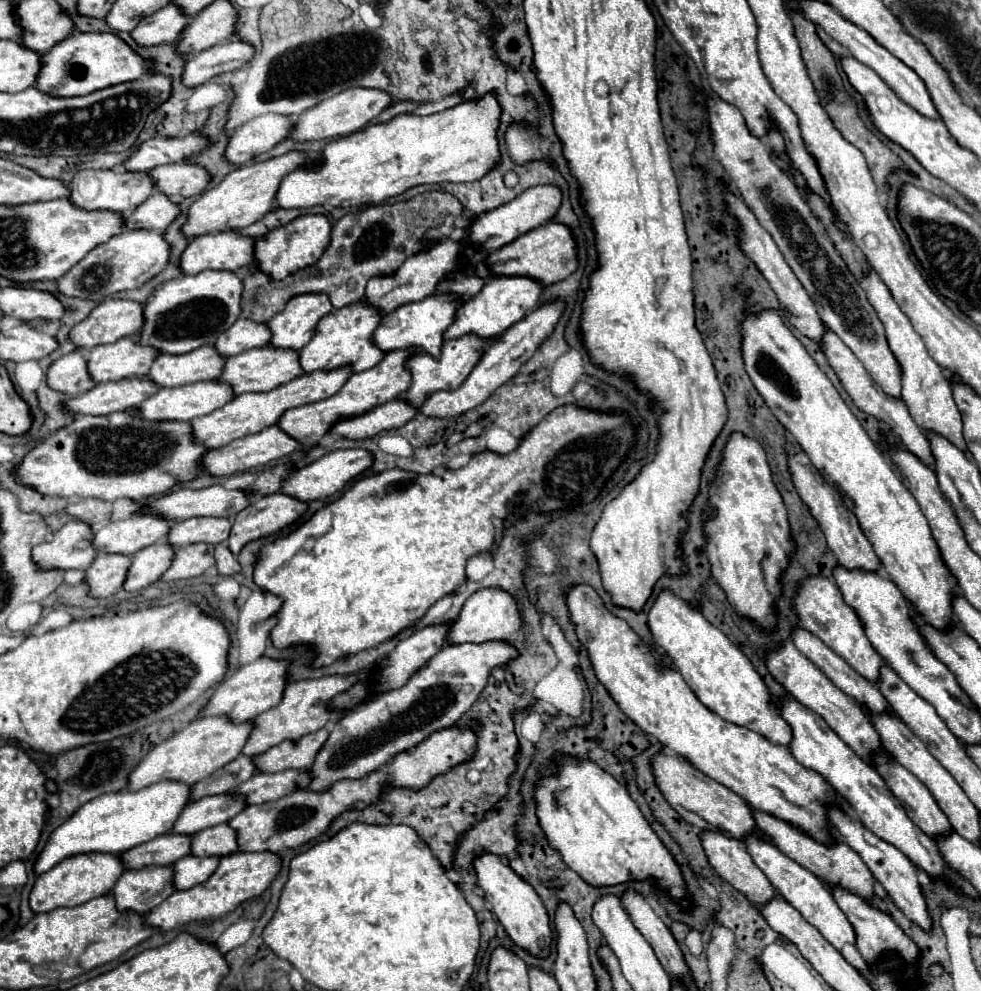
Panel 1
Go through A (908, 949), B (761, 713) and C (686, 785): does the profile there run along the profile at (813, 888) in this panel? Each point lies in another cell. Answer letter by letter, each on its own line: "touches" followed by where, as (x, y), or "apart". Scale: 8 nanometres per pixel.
A: touches (843, 913)
B: apart
C: touches (755, 833)

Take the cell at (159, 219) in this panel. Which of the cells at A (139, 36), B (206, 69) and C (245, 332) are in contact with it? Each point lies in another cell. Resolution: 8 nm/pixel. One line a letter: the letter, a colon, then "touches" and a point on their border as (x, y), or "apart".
A: apart
B: apart
C: apart

